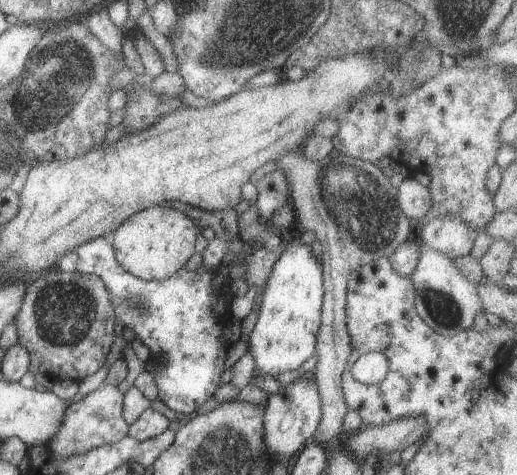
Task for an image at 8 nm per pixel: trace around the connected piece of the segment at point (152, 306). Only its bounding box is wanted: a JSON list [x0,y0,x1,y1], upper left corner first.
[56,237,230,416]

